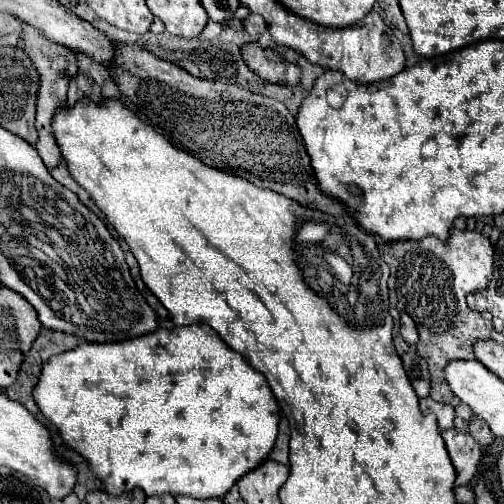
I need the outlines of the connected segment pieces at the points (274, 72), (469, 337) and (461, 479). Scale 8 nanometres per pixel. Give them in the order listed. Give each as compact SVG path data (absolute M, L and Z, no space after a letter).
M250 42L244 44L240 52L250 70L254 70L264 80L280 84L296 84L300 80L300 68L286 62L278 52L270 48L262 48L256 42Z
M454 228L452 236L442 242L434 236L422 240L402 242L378 242L382 260L390 266L388 288L396 290L398 300L404 302L404 312L412 316L418 326L418 354L428 362L432 374L432 398L452 404L456 416L470 422L474 412L468 404L462 404L444 378L444 368L450 360L474 360L472 346L478 340L488 340L494 326L484 320L480 312L466 306L466 296L472 290L482 290L492 280L494 270L494 244L490 238L476 230Z
M454 428L444 430L442 438L446 442L452 464L458 472L456 486L468 484L474 478L474 474L478 472L478 464L480 464L480 458L482 458L480 444L468 432L458 432Z

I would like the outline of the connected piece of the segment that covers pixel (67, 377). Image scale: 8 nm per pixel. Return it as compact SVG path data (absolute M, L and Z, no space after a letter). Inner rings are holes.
M190 324L180 328L158 328L154 334L144 334L140 338L130 338L122 342L82 342L74 350L66 350L58 356L52 356L44 366L40 380L34 388L34 400L40 406L42 414L56 424L56 428L62 434L62 440L74 448L78 454L82 454L94 474L104 482L106 492L110 494L124 494L132 488L142 488L148 496L154 494L188 494L194 498L224 498L224 494L236 484L236 480L242 478L242 474L254 470L258 464L262 464L268 454L274 448L276 436L278 436L278 422L280 422L280 406L262 374L258 374L240 354L236 354L232 348L224 344L224 340L208 326L208 324Z

